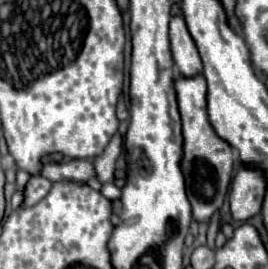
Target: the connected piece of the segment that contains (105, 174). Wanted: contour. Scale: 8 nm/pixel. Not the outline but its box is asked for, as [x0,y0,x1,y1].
[94,134,122,184]

